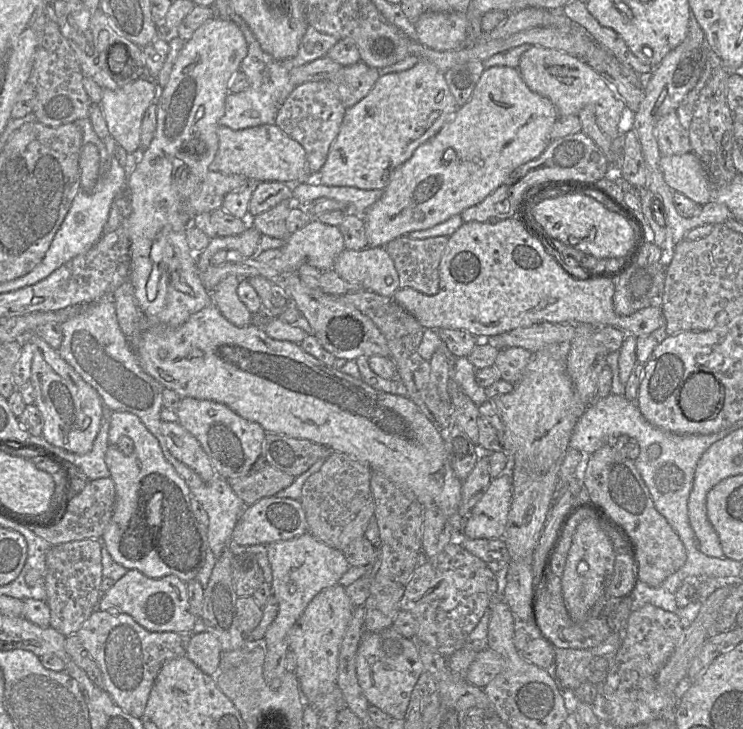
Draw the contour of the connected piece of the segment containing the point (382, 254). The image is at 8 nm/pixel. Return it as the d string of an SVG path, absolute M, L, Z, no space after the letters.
M366 247L362 250L344 249L335 259L333 269L344 280L361 284L366 291L393 297L399 289L399 276L394 262L384 247Z

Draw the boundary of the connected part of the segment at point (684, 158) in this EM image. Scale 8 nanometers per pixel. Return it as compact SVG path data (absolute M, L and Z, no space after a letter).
M693 152L662 156L660 166L670 188L700 205L714 199L714 190L708 172Z

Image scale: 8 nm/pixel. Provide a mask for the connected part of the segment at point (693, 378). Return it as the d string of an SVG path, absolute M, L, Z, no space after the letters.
M711 373L691 374L679 401L684 416L693 421L710 419L718 408L723 392L723 385Z

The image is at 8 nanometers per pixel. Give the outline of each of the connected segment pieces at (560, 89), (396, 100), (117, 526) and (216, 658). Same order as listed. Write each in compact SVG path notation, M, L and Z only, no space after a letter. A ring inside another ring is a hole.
M532 46L520 59L519 73L528 88L549 99L559 117L578 115L584 107L592 107L600 129L612 141L621 135L620 120L626 107L614 89L585 61L558 50Z
M427 60L401 72L381 74L369 93L346 109L339 132L331 144L327 159L312 181L325 186L349 186L359 189L384 189L394 169L407 161L416 148L436 135L459 109L446 83L445 73Z
M110 412L108 443L105 463L115 484L115 504L101 539L110 556L126 569L138 569L150 578L175 575L185 583L195 579L205 563L209 545L207 527L198 521L192 510L189 486L165 459L158 440L135 414ZM122 436L129 437L134 443L134 451L129 456L124 455L117 447Z
M208 630L192 633L186 656L204 673L215 676L222 656L218 638Z

